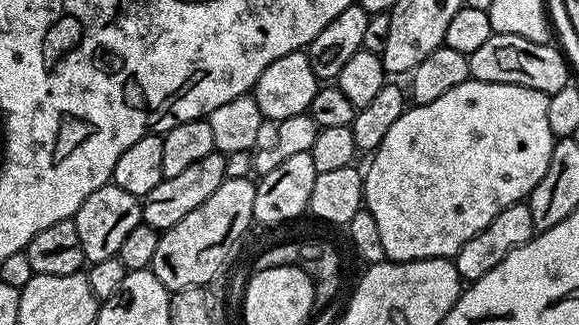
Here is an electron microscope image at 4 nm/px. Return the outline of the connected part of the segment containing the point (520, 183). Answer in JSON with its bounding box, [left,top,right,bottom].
[364,79,556,263]

